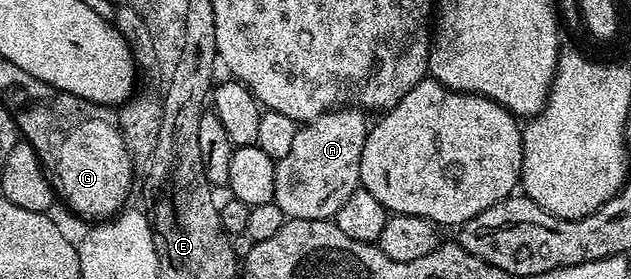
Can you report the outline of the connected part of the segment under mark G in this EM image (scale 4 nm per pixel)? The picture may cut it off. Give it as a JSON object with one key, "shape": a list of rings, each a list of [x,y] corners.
{"shape":[[[58,93],[41,103],[30,103],[16,113],[16,124],[21,140],[24,140],[36,151],[43,169],[46,171],[46,177],[50,180],[50,188],[54,190],[54,196],[59,202],[63,201],[74,213],[79,213],[82,217],[102,217],[101,219],[110,219],[123,208],[122,205],[130,197],[130,188],[134,185],[134,168],[136,162],[132,158],[129,148],[126,146],[125,139],[122,138],[122,132],[118,129],[117,114],[109,107],[104,105],[92,104],[91,101],[81,101],[79,97],[72,96],[71,93]]]}

